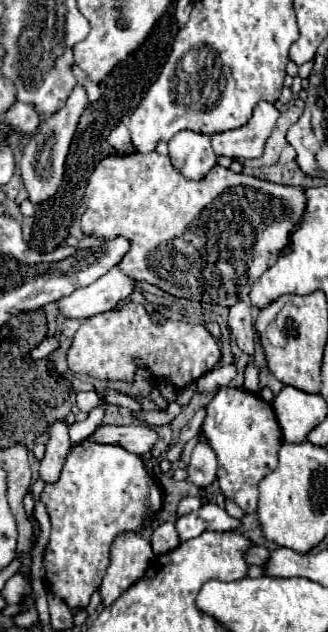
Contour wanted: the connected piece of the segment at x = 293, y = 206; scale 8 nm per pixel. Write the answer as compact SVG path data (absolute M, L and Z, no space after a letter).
M133 152L101 160L89 178L83 202L87 204L87 212L81 216L85 234L97 238L115 238L121 234L131 240L131 250L119 264L123 272L139 282L145 280L155 284L167 294L219 306L233 306L239 300L247 300L251 284L275 264L305 212L305 196L301 188L235 174L223 166L215 166L199 182L185 180L171 166L169 156L157 152Z

